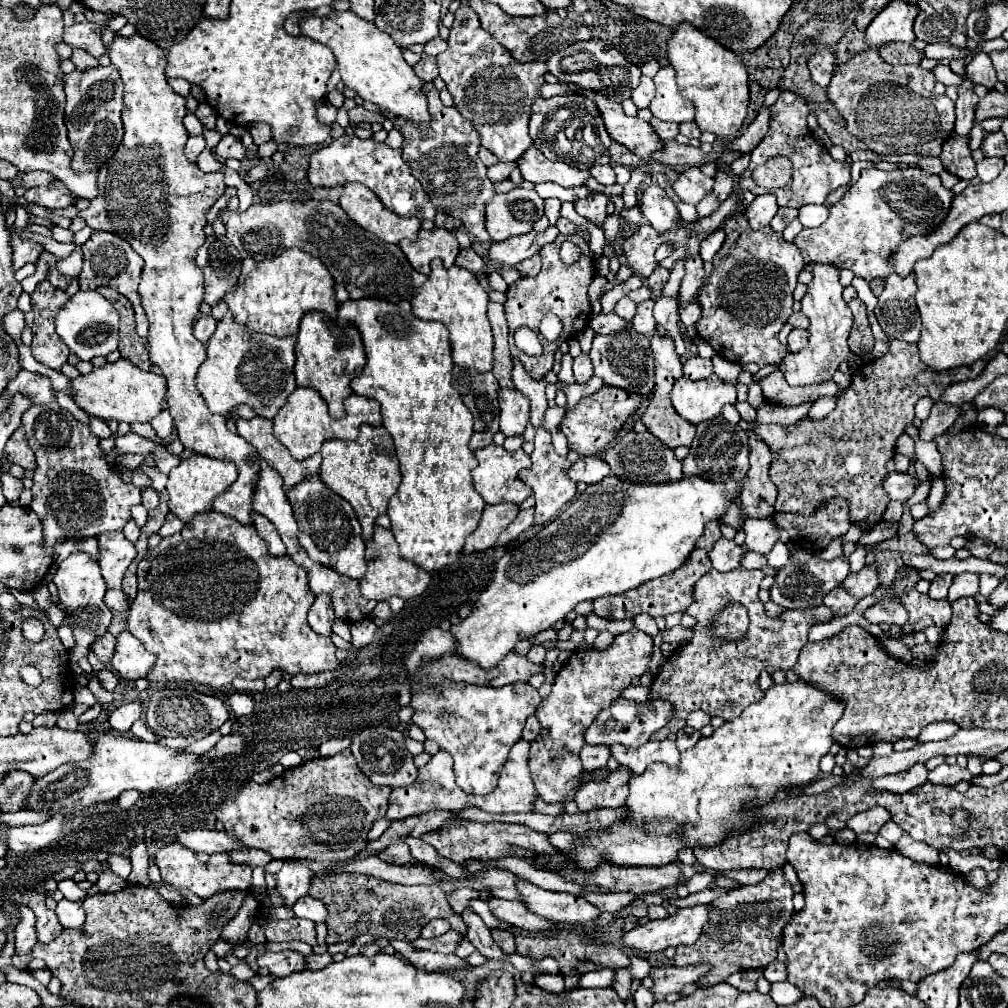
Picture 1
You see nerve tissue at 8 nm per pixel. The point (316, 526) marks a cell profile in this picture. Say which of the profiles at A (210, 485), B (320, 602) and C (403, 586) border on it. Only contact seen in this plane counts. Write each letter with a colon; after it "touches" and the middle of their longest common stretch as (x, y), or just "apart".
A: apart
B: apart
C: touches (365, 561)

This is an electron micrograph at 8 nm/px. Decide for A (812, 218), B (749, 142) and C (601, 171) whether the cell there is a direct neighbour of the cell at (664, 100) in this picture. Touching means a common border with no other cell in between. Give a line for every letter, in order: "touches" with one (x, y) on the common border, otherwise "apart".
A: apart
B: apart
C: apart

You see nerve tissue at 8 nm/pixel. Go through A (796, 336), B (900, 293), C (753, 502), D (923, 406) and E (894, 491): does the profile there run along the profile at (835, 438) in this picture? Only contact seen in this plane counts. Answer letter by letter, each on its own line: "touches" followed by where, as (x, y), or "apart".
A: apart
B: touches (903, 340)
C: touches (769, 466)
D: touches (918, 401)
E: touches (884, 488)

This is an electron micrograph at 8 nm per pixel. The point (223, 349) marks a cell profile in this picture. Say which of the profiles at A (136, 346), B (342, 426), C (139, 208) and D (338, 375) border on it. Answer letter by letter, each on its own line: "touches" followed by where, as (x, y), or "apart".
A: apart
B: touches (284, 402)
C: touches (200, 391)
D: touches (294, 363)

